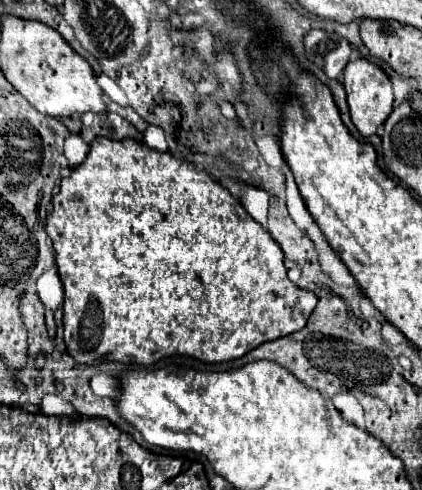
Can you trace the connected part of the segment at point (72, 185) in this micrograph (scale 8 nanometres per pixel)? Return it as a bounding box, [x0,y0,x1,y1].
[46,137,318,365]

